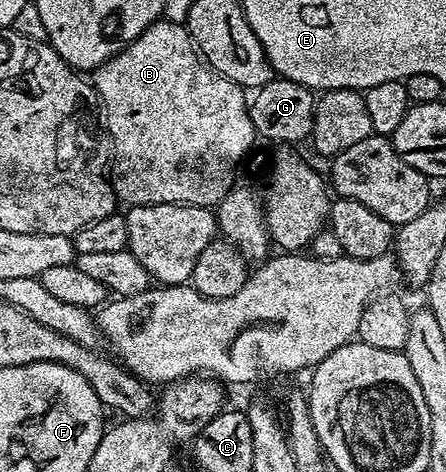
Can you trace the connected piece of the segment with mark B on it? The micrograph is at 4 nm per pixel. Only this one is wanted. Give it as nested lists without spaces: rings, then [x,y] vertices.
[[[166,20],[155,22],[148,30],[141,32],[141,36],[137,40],[129,43],[126,50],[122,50],[122,52],[115,55],[114,58],[110,58],[107,63],[94,71],[93,85],[98,101],[103,101],[103,110],[107,113],[107,130],[111,133],[112,140],[115,141],[115,158],[113,154],[115,171],[110,171],[109,181],[112,190],[115,191],[116,199],[122,205],[124,202],[124,207],[156,206],[157,204],[218,207],[222,198],[236,185],[235,169],[238,168],[239,161],[250,152],[251,145],[257,142],[257,135],[251,123],[249,98],[244,87],[233,84],[227,78],[222,78],[204,63],[199,51],[195,49],[195,42],[191,38],[191,33],[187,31],[186,25]]]

